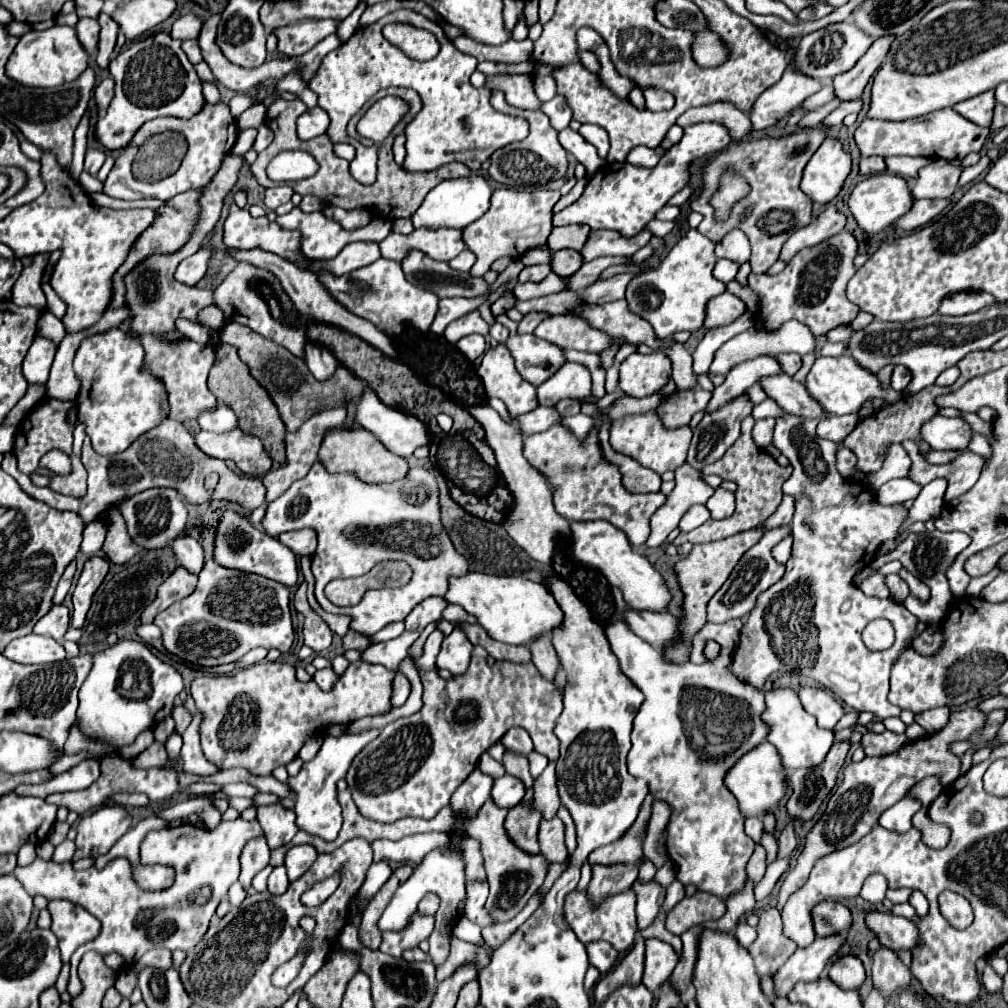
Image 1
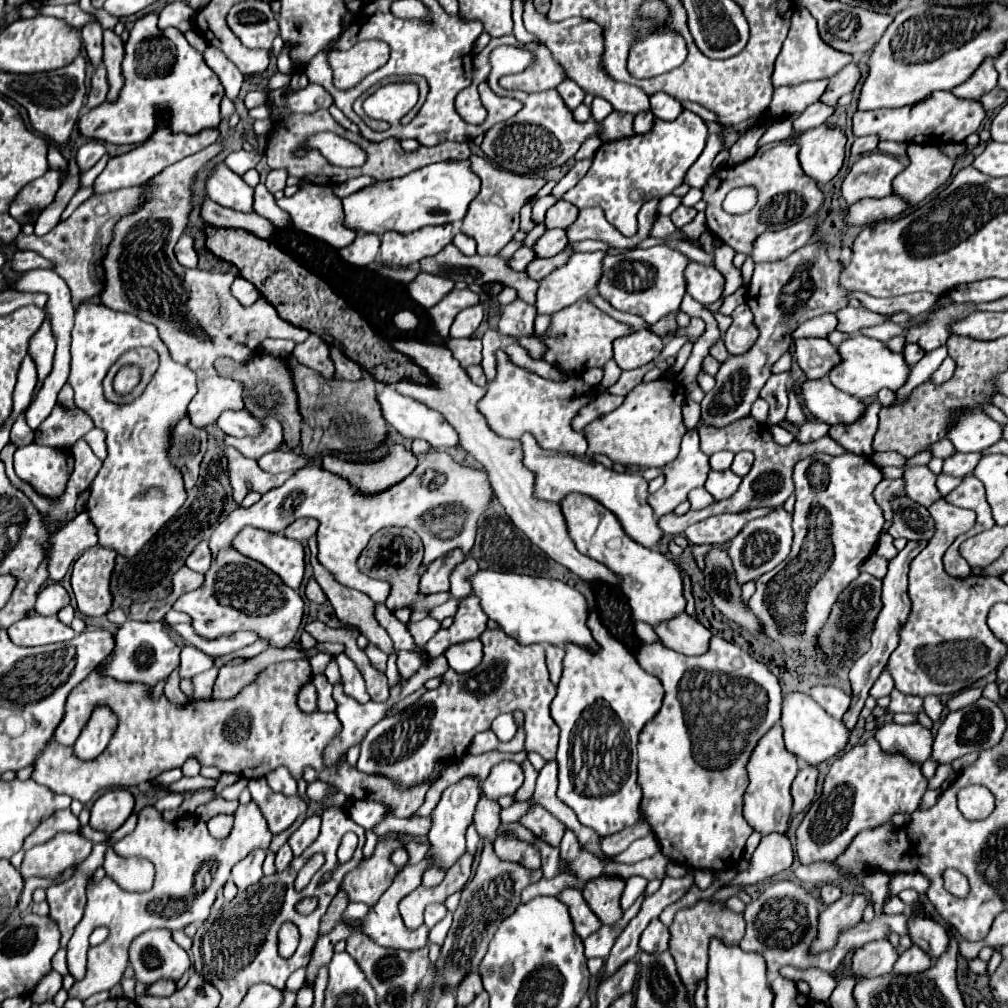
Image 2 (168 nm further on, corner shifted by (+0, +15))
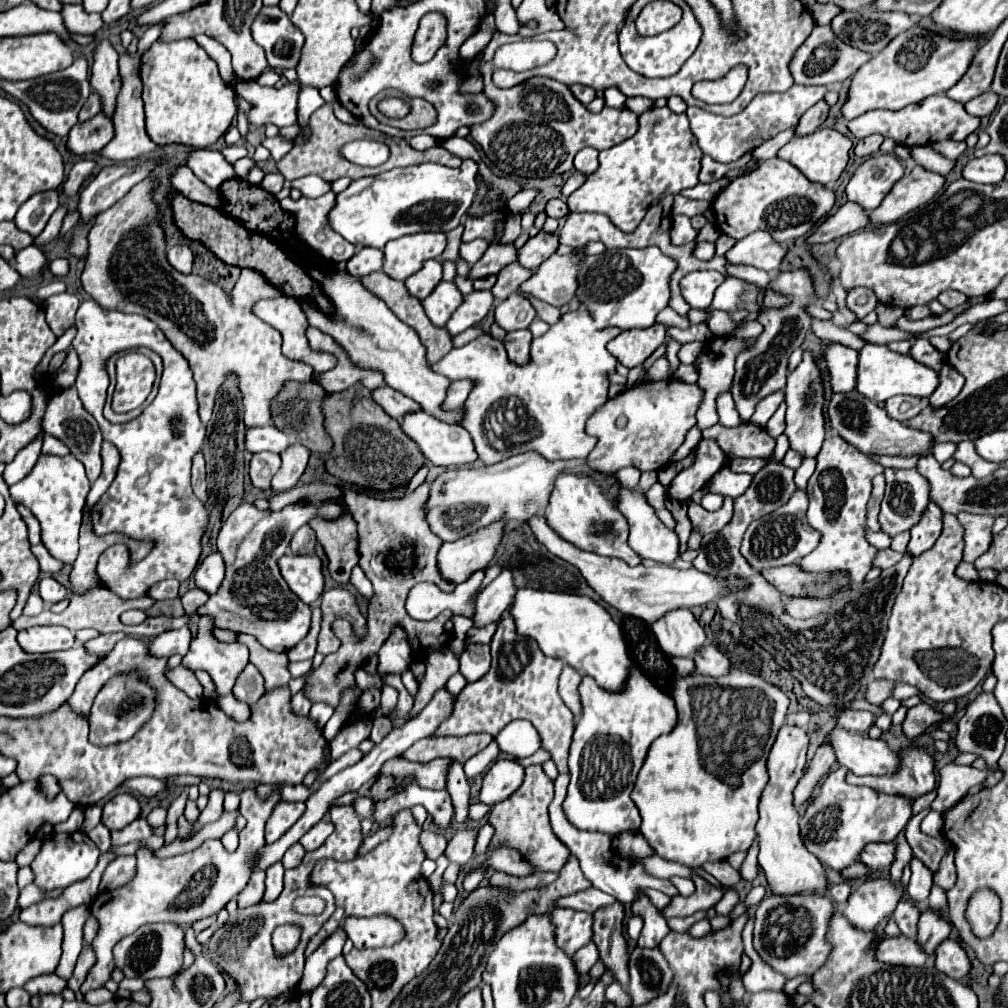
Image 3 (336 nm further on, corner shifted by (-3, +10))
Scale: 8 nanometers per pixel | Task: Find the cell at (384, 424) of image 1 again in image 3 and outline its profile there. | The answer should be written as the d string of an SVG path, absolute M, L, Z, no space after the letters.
M411 411L401 419L401 429L407 437L411 437L421 453L433 463L433 465L441 465L441 467L453 467L453 465L465 465L465 463L473 463L477 459L471 435L459 427L459 425L449 425L443 421L437 421L435 417L429 417L425 411Z

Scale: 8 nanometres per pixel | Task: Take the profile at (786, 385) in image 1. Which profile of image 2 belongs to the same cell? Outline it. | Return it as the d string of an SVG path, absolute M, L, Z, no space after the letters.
M808 380L802 386L804 404L812 416L826 424L852 424L864 416L864 402L834 388L830 380Z

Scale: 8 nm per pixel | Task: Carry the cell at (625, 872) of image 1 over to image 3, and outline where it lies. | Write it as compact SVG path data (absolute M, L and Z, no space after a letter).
M615 901L613 905L599 907L593 913L593 941L599 947L601 961L609 971L615 973L623 989L629 985L627 961L629 949L627 939L623 935L623 919L625 919L625 905Z

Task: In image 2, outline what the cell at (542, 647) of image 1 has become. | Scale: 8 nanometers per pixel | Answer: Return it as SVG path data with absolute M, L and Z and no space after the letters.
M546 646L546 664L550 670L550 680L558 684L560 674L562 674L562 658L564 658L564 648L560 646Z

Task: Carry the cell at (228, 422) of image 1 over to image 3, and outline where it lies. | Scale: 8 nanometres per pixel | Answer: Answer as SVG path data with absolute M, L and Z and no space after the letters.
M275 425L265 427L245 427L245 449L249 453L261 453L261 451L273 451L281 453L291 443L291 437L279 431Z

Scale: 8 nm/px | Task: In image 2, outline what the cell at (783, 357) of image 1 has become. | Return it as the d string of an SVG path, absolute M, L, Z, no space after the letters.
M800 338L796 340L796 360L810 380L826 378L826 372L838 364L838 348L826 338Z

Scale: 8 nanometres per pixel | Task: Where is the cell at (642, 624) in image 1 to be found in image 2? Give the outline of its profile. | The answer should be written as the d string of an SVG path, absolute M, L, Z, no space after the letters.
M688 614L676 616L670 622L654 626L662 644L684 656L702 656L708 650L712 632Z

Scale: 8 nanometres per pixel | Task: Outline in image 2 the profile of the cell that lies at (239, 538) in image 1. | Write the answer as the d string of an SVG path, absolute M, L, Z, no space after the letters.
M248 526L236 536L234 548L276 572L286 586L300 588L304 578L304 548L300 542Z

